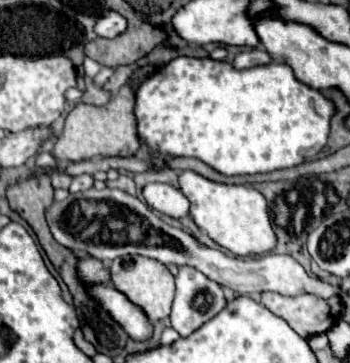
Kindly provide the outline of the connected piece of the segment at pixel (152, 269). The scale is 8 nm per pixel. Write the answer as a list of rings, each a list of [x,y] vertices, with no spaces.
[[[124,255],[110,263],[110,277],[114,287],[126,293],[126,297],[134,301],[134,305],[140,307],[152,323],[170,315],[170,305],[174,299],[174,275],[160,261],[142,255]]]

